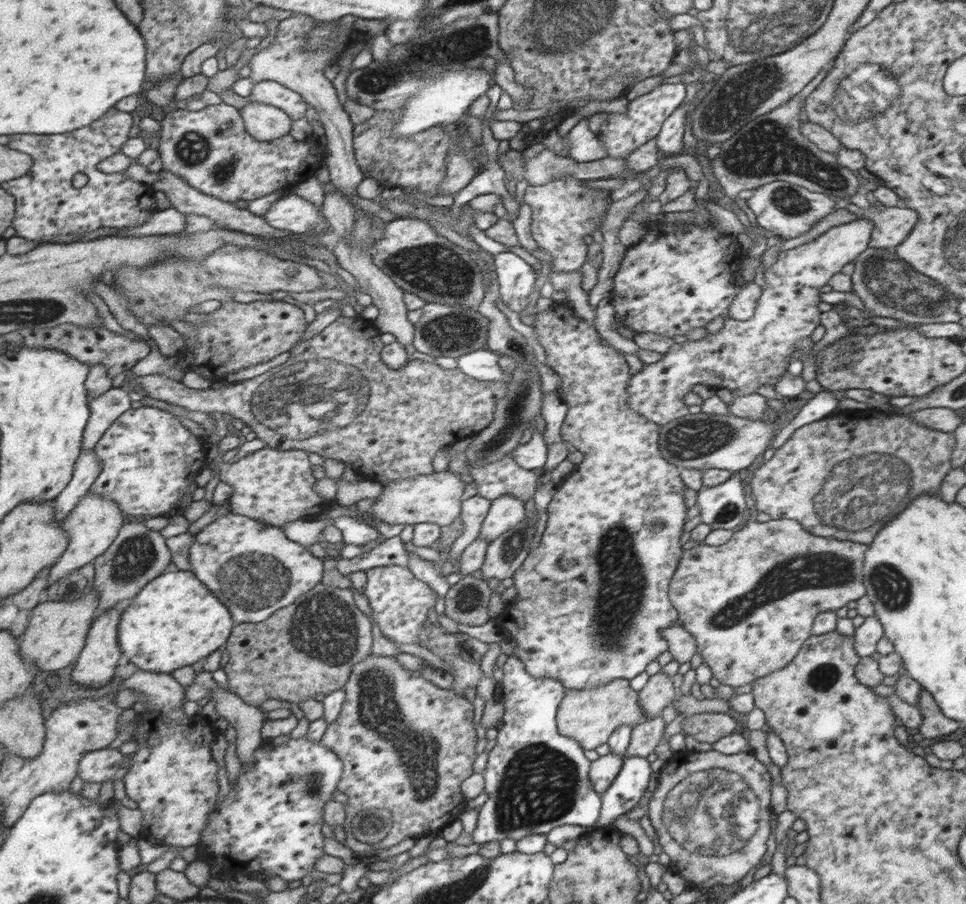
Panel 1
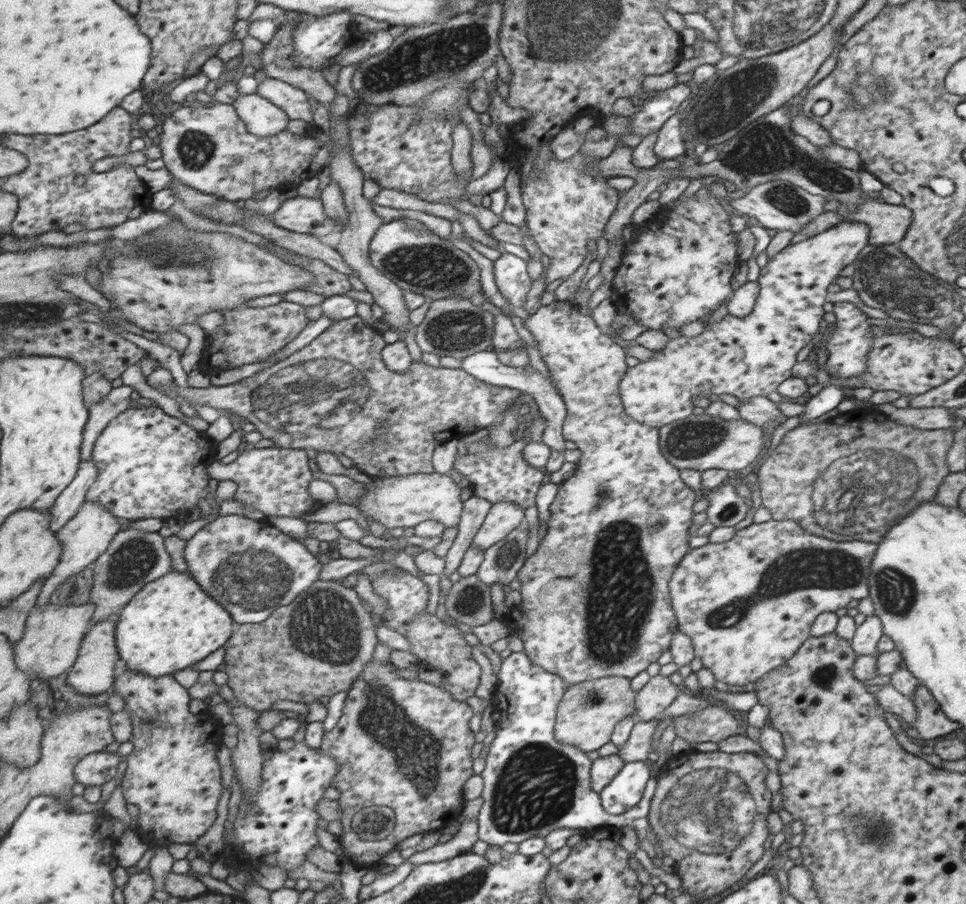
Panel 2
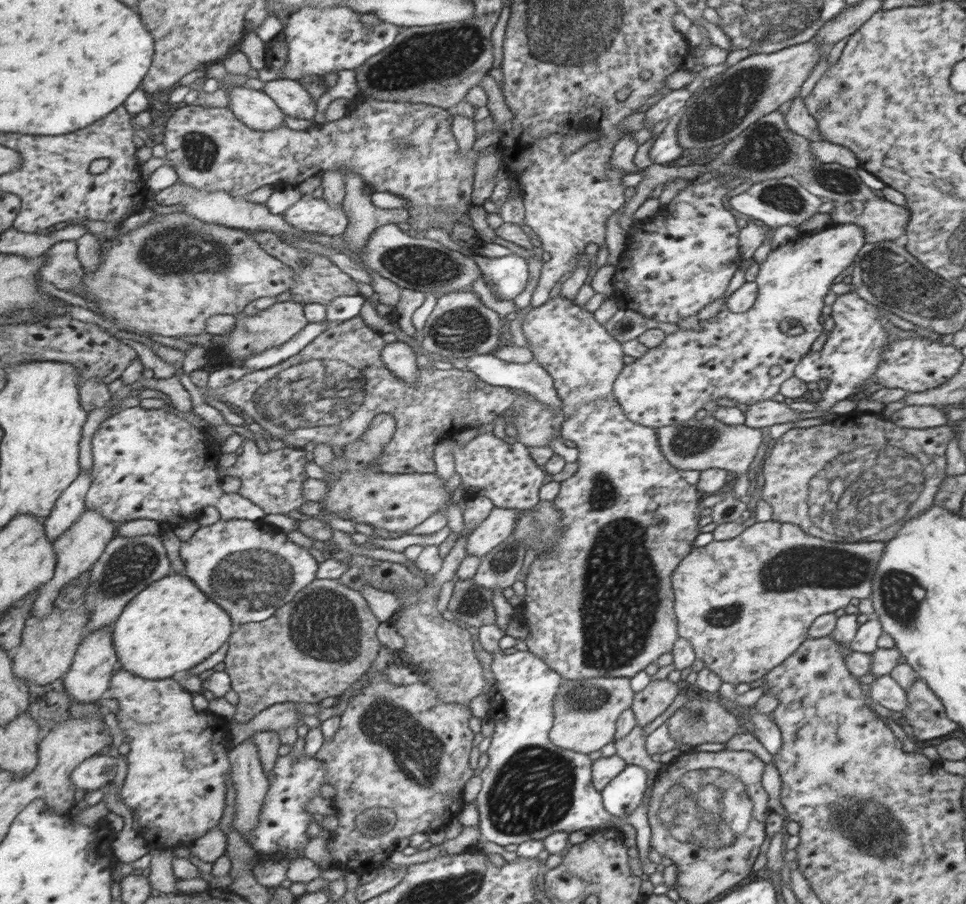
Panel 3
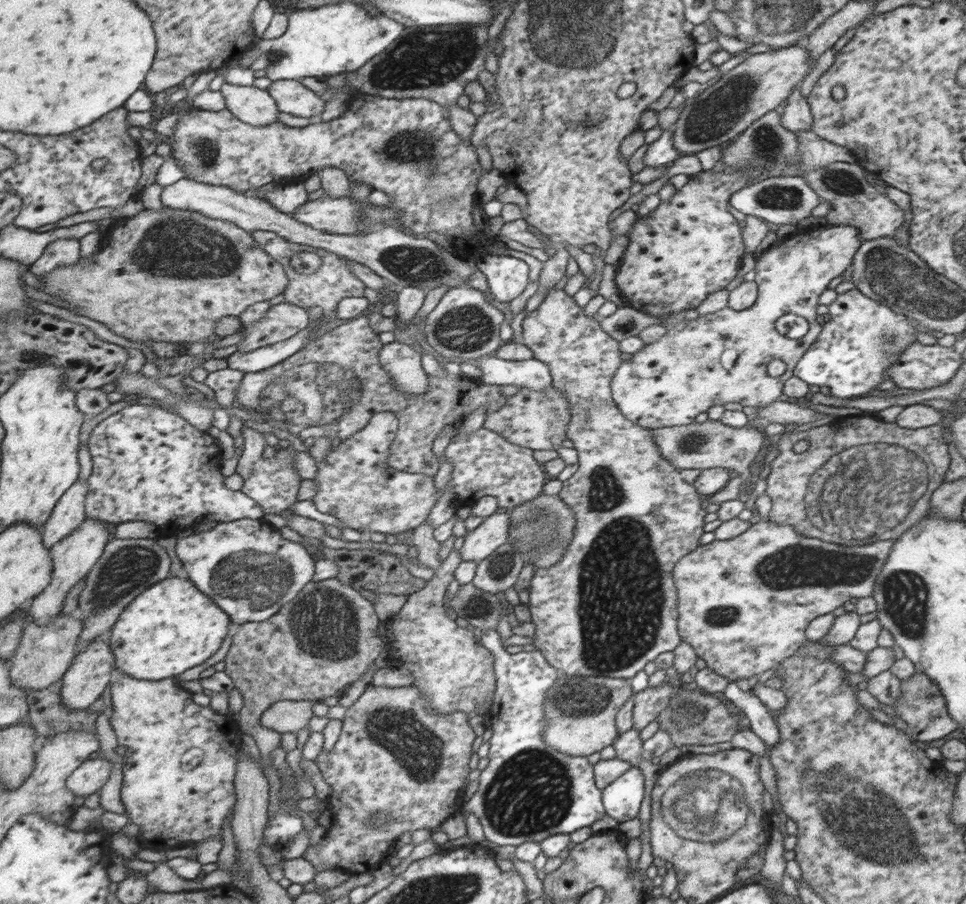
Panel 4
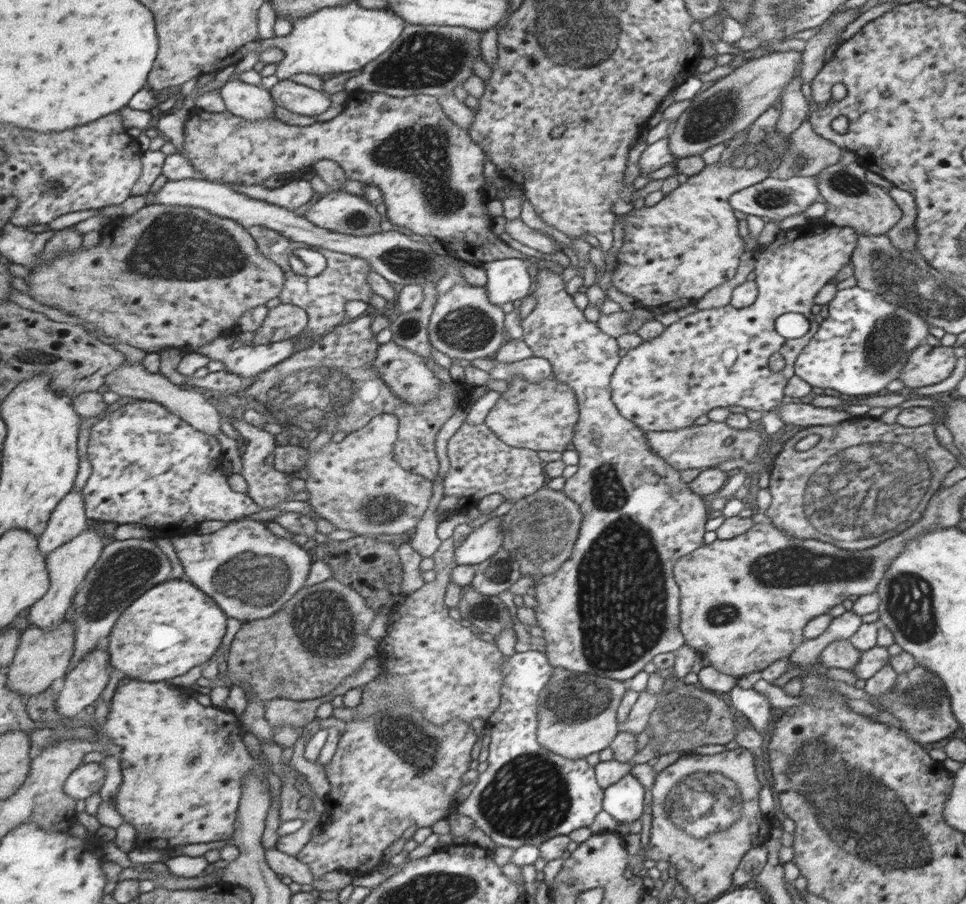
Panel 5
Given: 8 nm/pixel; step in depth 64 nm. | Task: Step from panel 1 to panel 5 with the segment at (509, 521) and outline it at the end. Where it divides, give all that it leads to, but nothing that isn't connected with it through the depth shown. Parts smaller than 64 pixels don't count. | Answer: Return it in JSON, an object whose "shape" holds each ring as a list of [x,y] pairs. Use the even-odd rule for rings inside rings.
{"shape":[[[497,517],[489,518],[484,524],[473,528],[462,544],[454,550],[456,565],[477,566],[493,558],[503,547],[504,533],[499,530]]]}

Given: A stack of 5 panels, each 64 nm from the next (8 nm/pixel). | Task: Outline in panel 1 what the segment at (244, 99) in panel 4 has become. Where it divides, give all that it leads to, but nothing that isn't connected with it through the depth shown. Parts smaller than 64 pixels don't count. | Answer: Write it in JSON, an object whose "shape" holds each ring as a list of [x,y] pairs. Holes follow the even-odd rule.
{"shape":[[[249,103],[240,110],[248,133],[257,140],[271,142],[288,136],[293,118],[283,110],[263,103]]]}

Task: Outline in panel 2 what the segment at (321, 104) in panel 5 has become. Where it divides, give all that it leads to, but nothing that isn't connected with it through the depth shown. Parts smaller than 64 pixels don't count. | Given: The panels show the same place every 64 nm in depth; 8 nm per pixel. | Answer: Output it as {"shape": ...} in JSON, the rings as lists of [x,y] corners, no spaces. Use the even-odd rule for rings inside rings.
{"shape":[[[267,79],[258,82],[255,91],[257,96],[265,97],[280,107],[290,119],[312,123],[314,113],[311,112],[309,95],[305,93],[303,88],[278,79]]]}

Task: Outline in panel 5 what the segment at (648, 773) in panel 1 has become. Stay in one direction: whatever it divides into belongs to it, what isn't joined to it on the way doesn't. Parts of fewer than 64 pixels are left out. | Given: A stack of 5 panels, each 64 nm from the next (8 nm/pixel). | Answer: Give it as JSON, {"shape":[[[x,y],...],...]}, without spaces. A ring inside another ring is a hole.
{"shape":[[[630,773],[603,790],[603,809],[617,823],[613,832],[629,834],[628,825],[641,816],[644,792],[643,786]]]}

